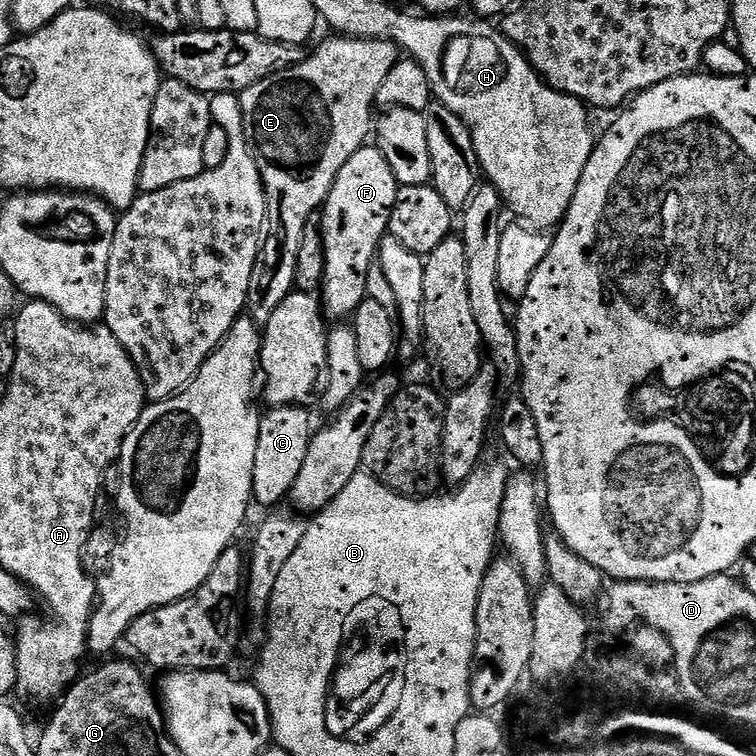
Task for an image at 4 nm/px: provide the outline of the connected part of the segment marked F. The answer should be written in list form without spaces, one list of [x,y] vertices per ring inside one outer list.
[[[375,146],[360,148],[338,170],[334,186],[324,200],[322,231],[324,233],[324,282],[322,307],[329,317],[351,317],[366,299],[366,278],[377,259],[380,243],[389,235],[388,223],[394,210],[396,189],[394,170]]]

